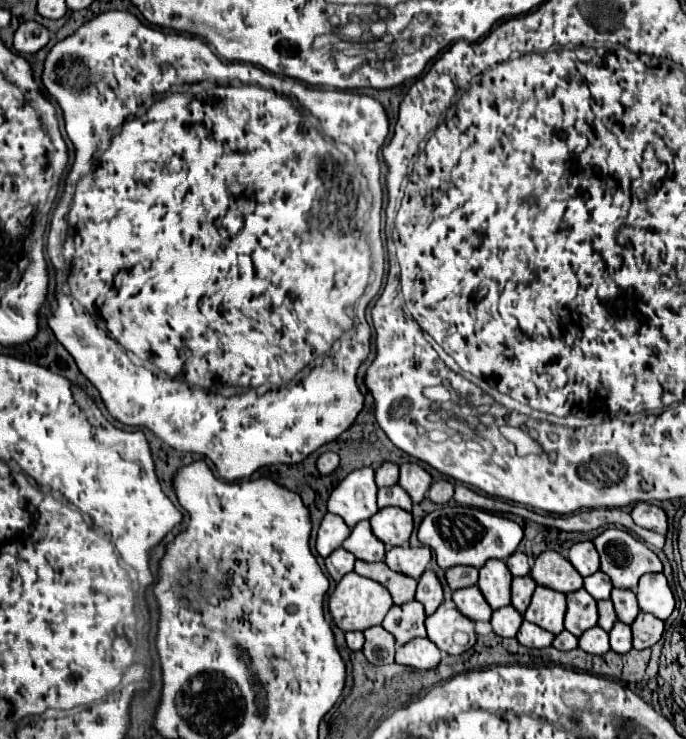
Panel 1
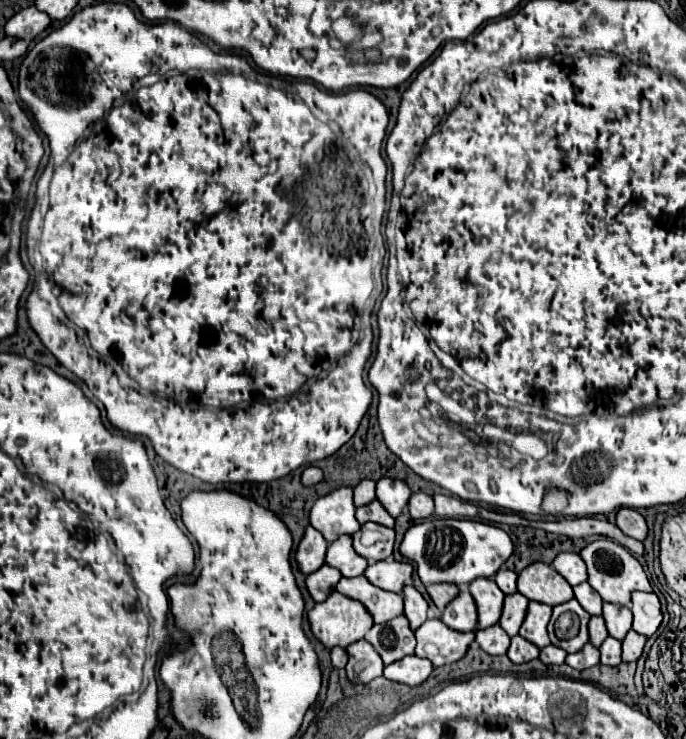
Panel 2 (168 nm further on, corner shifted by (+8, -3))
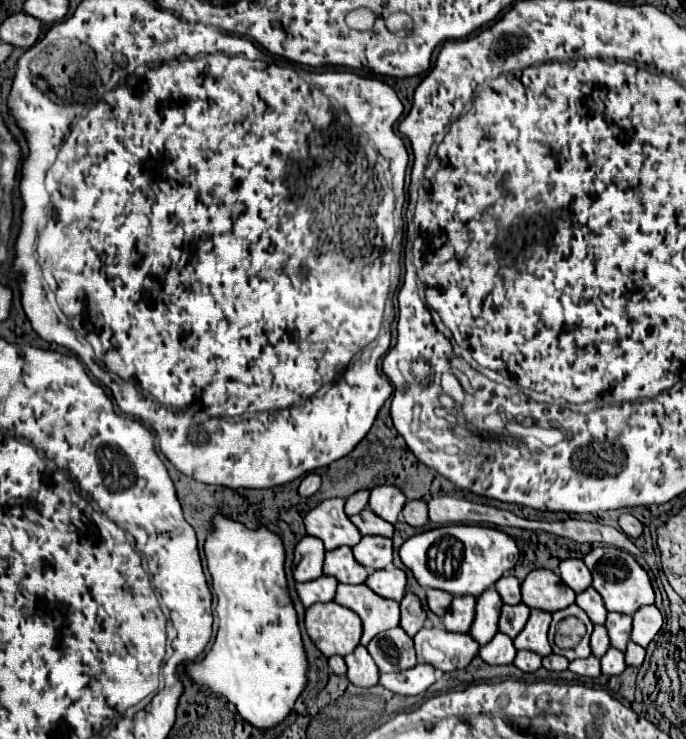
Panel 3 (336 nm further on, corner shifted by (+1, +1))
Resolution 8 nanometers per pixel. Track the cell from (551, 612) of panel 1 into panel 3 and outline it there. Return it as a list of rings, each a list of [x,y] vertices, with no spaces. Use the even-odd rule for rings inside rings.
[[[531,610],[527,626],[523,632],[513,640],[517,650],[533,650],[541,656],[551,654],[551,646],[547,640],[547,630],[551,624],[551,612],[545,610]]]

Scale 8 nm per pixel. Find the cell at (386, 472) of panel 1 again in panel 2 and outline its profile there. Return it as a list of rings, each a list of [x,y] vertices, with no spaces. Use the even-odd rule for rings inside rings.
[[[362,480],[358,486],[354,486],[354,506],[360,508],[360,506],[372,502],[376,498],[374,490],[376,490],[374,480]]]

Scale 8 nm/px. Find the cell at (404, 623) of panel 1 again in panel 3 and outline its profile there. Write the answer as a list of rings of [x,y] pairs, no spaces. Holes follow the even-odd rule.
[[[401,626],[375,636],[367,644],[367,650],[375,658],[381,672],[399,672],[417,664],[413,638]]]

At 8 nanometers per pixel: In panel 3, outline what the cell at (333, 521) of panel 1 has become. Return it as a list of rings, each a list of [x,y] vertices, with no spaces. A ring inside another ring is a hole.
[[[305,536],[295,546],[295,558],[293,558],[293,578],[297,582],[315,580],[323,574],[323,558],[325,558],[325,546],[315,536]]]

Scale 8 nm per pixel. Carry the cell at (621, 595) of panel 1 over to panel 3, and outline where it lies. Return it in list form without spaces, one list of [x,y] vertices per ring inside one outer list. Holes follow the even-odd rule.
[[[619,612],[607,614],[605,628],[609,632],[611,646],[615,646],[619,650],[627,648],[627,642],[631,638],[631,622],[633,622],[633,616],[629,616],[629,614],[619,614]]]

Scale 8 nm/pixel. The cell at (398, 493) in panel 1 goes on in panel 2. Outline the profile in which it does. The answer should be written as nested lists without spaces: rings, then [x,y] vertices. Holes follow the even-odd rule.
[[[378,500],[362,506],[362,508],[356,508],[356,520],[360,524],[366,524],[366,522],[376,522],[376,524],[382,524],[382,526],[388,526],[388,528],[394,528],[394,520],[390,518],[390,514],[382,508],[382,504]]]

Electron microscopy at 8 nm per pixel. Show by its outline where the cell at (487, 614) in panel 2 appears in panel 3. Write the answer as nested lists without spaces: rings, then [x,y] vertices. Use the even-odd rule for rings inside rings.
[[[495,588],[485,590],[477,598],[477,614],[469,632],[479,644],[487,644],[497,634],[501,606],[503,606],[503,600],[499,598],[499,592]]]

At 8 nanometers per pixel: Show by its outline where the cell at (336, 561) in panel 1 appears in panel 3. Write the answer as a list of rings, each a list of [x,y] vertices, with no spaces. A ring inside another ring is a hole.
[[[319,576],[311,582],[303,582],[303,584],[297,584],[297,592],[299,592],[299,598],[303,602],[305,608],[309,608],[311,604],[317,604],[317,602],[329,602],[335,598],[335,590],[337,590],[337,580],[333,576]]]

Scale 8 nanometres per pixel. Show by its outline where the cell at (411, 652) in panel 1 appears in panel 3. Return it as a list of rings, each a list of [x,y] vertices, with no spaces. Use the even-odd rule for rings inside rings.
[[[415,664],[413,668],[401,672],[381,674],[379,684],[387,690],[403,696],[415,696],[425,692],[435,682],[435,668],[431,664]]]

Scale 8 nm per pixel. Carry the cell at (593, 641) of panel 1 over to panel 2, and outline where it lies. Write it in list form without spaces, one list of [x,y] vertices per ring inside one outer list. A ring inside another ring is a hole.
[[[586,644],[586,646],[582,648],[582,652],[578,652],[578,654],[568,654],[566,664],[568,664],[570,668],[574,668],[574,670],[588,670],[588,668],[600,664],[600,652],[598,652],[598,648],[594,648],[592,644]]]

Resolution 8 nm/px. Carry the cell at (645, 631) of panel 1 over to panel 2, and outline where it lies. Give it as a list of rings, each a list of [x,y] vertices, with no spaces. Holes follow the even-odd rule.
[[[628,632],[624,642],[622,642],[622,660],[624,662],[634,662],[642,656],[642,648],[646,644],[646,638],[642,634],[636,634],[636,632]]]

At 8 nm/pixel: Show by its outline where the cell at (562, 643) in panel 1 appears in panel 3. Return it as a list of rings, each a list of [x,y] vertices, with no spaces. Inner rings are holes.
[[[547,654],[547,656],[543,658],[543,666],[545,666],[547,670],[557,670],[557,672],[561,672],[561,670],[567,670],[569,660],[567,660],[565,656],[559,656],[559,654]]]

